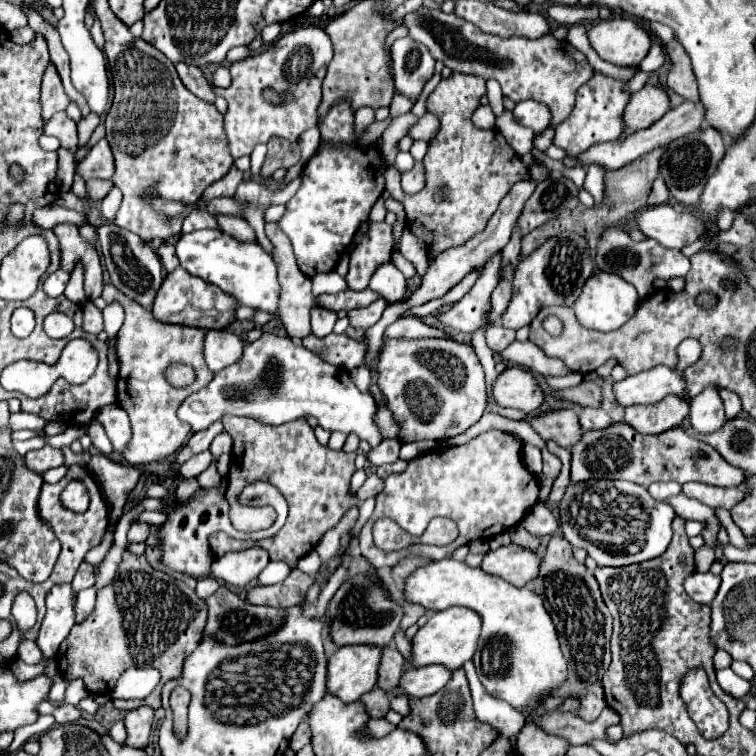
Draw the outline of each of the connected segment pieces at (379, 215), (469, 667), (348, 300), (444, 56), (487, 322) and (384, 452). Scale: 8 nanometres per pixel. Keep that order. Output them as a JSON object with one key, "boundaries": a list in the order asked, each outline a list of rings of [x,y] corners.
{"boundaries":[[[[384,190],[381,197],[376,201],[376,204],[374,204],[372,210],[370,211],[369,220],[371,222],[382,222],[385,220],[386,208],[384,206],[384,202],[390,196],[390,193]]],[[[466,662],[464,670],[466,670],[470,690],[472,690],[476,718],[480,722],[484,722],[484,724],[490,724],[498,734],[502,734],[506,738],[512,736],[512,732],[516,734],[524,724],[524,716],[520,712],[516,712],[514,708],[510,708],[510,704],[506,704],[502,700],[496,700],[496,698],[490,698],[488,694],[484,694],[482,684],[480,684],[476,672],[474,672],[472,662]]],[[[370,288],[360,290],[360,292],[352,292],[352,290],[344,290],[340,294],[322,294],[318,296],[318,306],[320,308],[330,308],[334,312],[338,310],[352,310],[352,308],[364,308],[368,304],[372,304],[374,300],[378,300],[380,296],[376,292],[372,292]]],[[[420,6],[414,14],[406,14],[404,22],[408,24],[410,36],[414,40],[422,42],[430,50],[434,60],[444,62],[444,66],[448,66],[452,72],[472,74],[472,76],[480,76],[484,80],[498,80],[502,86],[502,94],[514,102],[534,100],[534,102],[546,104],[552,114],[550,126],[558,126],[562,120],[566,120],[566,116],[570,116],[570,112],[574,108],[574,98],[576,98],[578,86],[582,86],[594,72],[582,52],[572,48],[568,42],[558,42],[552,34],[536,38],[536,40],[520,38],[520,36],[498,38],[498,36],[490,36],[490,34],[482,32],[480,28],[476,28],[474,24],[470,24],[466,20],[460,20],[456,14],[444,14],[440,10],[430,10],[424,6]]],[[[496,252],[496,256],[490,256],[486,264],[482,264],[482,272],[472,286],[472,290],[452,306],[452,310],[440,314],[440,322],[456,328],[458,332],[476,332],[480,326],[488,328],[492,326],[492,304],[490,294],[494,290],[494,284],[498,284],[498,272],[502,268],[502,252]]],[[[382,440],[376,448],[372,448],[372,452],[368,454],[368,460],[376,466],[382,466],[382,464],[392,464],[398,460],[398,452],[400,452],[400,442],[398,440]]]]}

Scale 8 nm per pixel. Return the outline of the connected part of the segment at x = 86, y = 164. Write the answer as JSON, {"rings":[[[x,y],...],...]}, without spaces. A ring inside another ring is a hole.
{"rings":[[[102,138],[88,152],[88,156],[78,162],[76,174],[82,176],[84,180],[90,180],[90,178],[112,178],[112,174],[114,174],[114,158],[112,158],[112,150],[110,150],[106,138]]]}

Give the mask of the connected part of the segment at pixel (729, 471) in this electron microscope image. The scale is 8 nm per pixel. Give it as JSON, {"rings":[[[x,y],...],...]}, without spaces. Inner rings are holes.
{"rings":[[[612,422],[610,428],[598,432],[582,432],[578,444],[570,448],[572,482],[588,478],[630,480],[648,488],[656,480],[674,480],[678,484],[704,482],[712,486],[740,486],[744,470],[728,464],[710,444],[690,436],[684,428],[672,428],[662,434],[634,432],[626,422]]]}

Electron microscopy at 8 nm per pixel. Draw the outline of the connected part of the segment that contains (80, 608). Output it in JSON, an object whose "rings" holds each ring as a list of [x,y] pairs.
{"rings":[[[88,588],[78,592],[78,602],[76,602],[76,622],[82,622],[92,610],[94,610],[94,600],[96,600],[96,588]]]}

